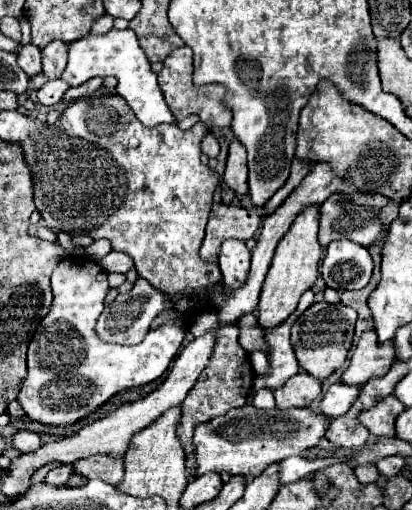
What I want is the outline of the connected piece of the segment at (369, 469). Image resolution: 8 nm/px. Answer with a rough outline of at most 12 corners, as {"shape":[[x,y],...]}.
{"shape":[[375,464],[355,468],[355,476],[361,484],[377,482],[379,472]]}

